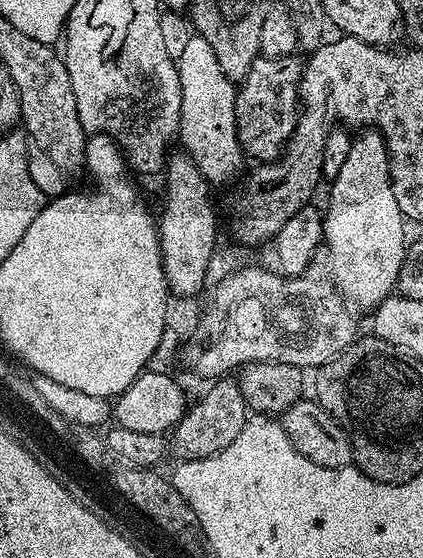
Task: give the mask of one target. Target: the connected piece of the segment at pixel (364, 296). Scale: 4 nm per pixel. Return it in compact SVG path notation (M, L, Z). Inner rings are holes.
M373 128L364 129L360 134L363 135L359 139L356 137L351 143L339 178L330 183L331 199L327 202L327 212L325 210L322 215L322 241L325 243L325 248L327 244L327 262L331 265L329 278L335 290L352 307L360 306L361 309L371 312L386 298L392 297L395 290L395 280L397 272L401 270L405 249L405 237L403 238L405 219L391 191L387 146L382 135Z

